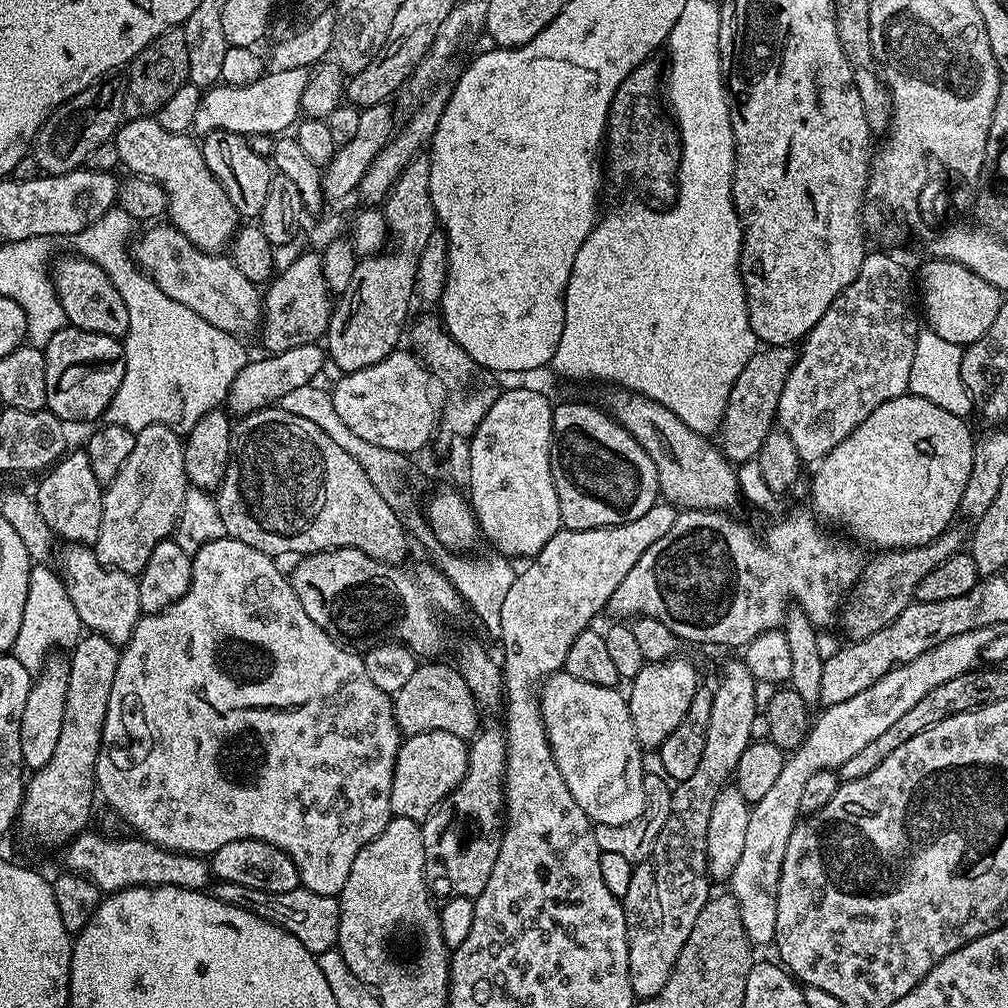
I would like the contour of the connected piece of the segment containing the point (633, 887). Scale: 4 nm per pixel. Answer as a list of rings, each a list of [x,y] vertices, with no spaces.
[[[743,659],[728,660],[720,672],[720,684],[714,687],[714,704],[710,706],[710,726],[706,726],[706,747],[702,749],[702,758],[690,778],[679,781],[672,789],[670,815],[658,834],[656,843],[652,845],[652,853],[641,864],[635,865],[630,878],[630,890],[622,897],[626,914],[626,930],[628,931],[628,949],[630,950],[630,986],[633,997],[647,998],[658,994],[662,986],[666,986],[666,978],[674,970],[674,962],[678,962],[678,954],[682,954],[682,946],[686,946],[686,938],[690,938],[690,930],[694,930],[694,922],[698,922],[698,914],[710,899],[708,884],[708,851],[706,850],[706,830],[710,826],[710,809],[714,807],[714,798],[718,798],[721,788],[733,779],[738,758],[752,743],[750,722],[758,711],[756,705],[756,688],[758,681],[752,677]]]

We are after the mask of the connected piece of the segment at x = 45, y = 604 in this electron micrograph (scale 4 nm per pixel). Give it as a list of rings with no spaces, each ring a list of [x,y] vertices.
[[[33,563],[30,586],[26,586],[26,606],[22,606],[22,626],[18,626],[18,638],[14,638],[10,655],[18,658],[28,672],[35,674],[44,667],[50,654],[67,649],[81,635],[78,610],[74,610],[74,602],[70,602],[70,594],[66,594],[61,573],[48,564]]]

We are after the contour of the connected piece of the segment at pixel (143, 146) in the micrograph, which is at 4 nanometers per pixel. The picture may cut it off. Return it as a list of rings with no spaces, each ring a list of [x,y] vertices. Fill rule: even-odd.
[[[140,116],[137,120],[125,119],[116,131],[114,142],[118,146],[120,164],[128,167],[129,173],[158,182],[162,190],[166,190],[166,216],[171,227],[186,234],[186,238],[204,252],[220,254],[231,245],[242,218],[234,210],[234,202],[226,198],[226,190],[222,190],[218,178],[210,174],[210,166],[206,166],[200,144],[191,138],[183,132],[162,130],[153,117]]]

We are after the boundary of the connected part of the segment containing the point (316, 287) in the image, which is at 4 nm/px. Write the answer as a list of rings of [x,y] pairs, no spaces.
[[[307,251],[297,260],[290,261],[285,268],[283,265],[263,293],[262,323],[258,328],[258,337],[264,343],[265,353],[275,354],[292,350],[296,346],[315,344],[327,333],[334,300],[324,281],[320,252]]]

